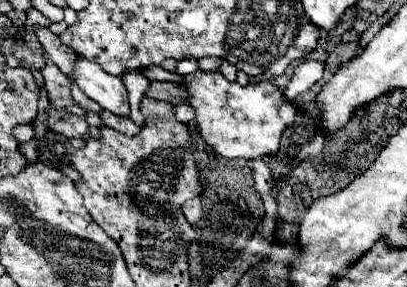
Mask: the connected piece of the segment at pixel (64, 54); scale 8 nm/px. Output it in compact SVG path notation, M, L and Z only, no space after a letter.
M39 27L37 29L37 39L43 45L45 53L49 55L49 59L71 79L71 61L75 61L75 53L71 49L67 49L67 45L63 45L59 41L59 37L55 33L51 33L47 27Z

